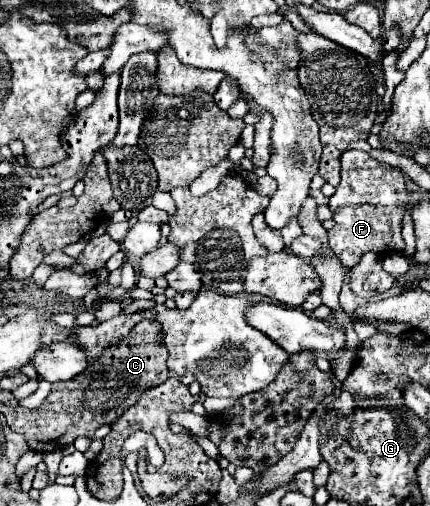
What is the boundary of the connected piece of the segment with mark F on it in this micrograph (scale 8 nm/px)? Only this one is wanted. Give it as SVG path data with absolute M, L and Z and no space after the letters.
M360 150L345 151L340 162L341 183L335 195L331 195L329 199L329 209L331 213L335 213L333 221L337 223L329 231L329 245L333 253L341 259L345 267L353 267L367 251L403 251L405 241L401 237L401 219L403 209L409 203L403 173L387 163L379 163Z

